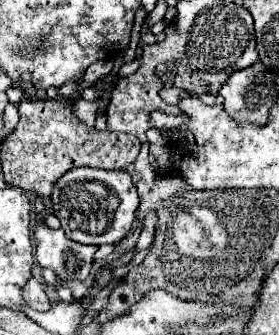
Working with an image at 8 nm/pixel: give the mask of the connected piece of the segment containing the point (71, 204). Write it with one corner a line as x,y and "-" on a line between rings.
73,168
57,180
51,194
53,214
59,218
65,236
79,244
119,244
135,220
137,206
139,196
125,170

